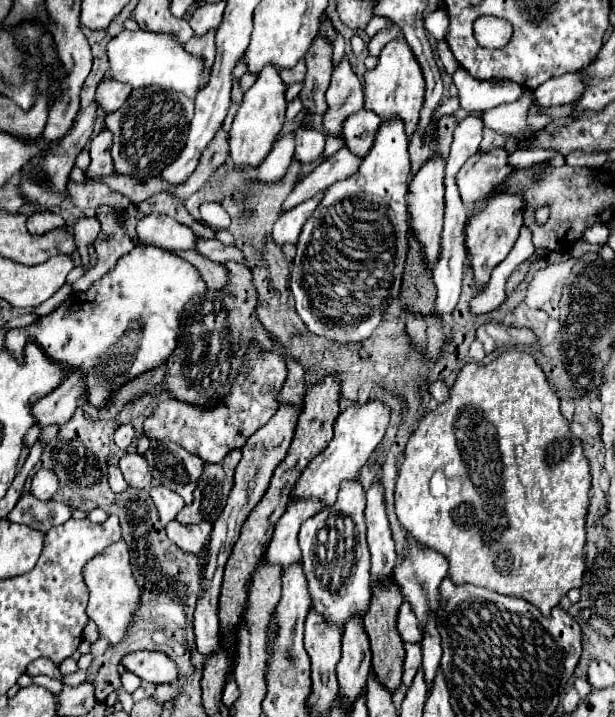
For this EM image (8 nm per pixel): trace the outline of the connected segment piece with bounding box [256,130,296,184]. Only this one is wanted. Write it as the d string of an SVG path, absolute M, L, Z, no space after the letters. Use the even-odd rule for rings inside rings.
M296 130L294 132L286 132L284 136L280 136L270 154L266 156L266 160L258 166L258 174L256 180L260 184L276 184L284 178L292 158L294 158L294 146L296 146Z

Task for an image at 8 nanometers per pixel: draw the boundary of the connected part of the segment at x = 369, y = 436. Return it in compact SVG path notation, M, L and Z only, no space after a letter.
M368 400L364 404L352 404L344 412L340 412L334 424L334 438L306 466L298 484L294 486L292 498L318 498L326 506L334 504L336 494L340 490L340 482L348 478L356 478L360 474L360 468L366 464L370 454L382 442L382 436L388 424L390 424L390 406L382 400Z

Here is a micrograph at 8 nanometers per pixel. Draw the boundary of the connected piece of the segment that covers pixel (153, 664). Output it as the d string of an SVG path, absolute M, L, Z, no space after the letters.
M152 650L130 652L128 656L122 658L122 664L126 666L126 670L134 672L136 676L152 684L178 682L178 666L164 652L152 652Z

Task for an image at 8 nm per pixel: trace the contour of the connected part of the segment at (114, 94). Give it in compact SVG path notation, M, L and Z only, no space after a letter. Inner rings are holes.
M106 78L106 80L102 80L102 82L98 84L96 100L98 100L98 104L110 114L110 112L118 110L118 108L126 102L126 98L128 98L130 92L132 92L132 88L130 88L128 84L122 84L122 82L118 82L118 80Z

